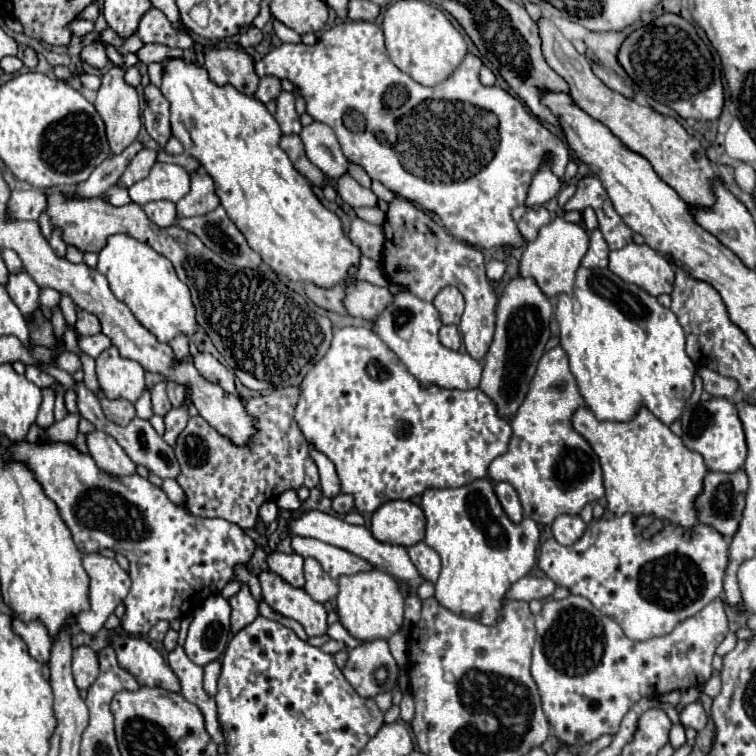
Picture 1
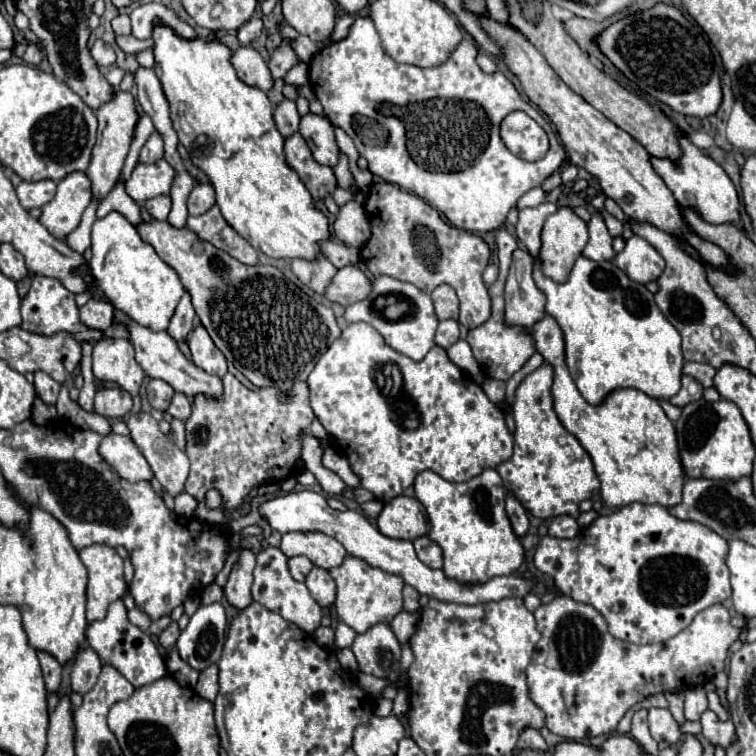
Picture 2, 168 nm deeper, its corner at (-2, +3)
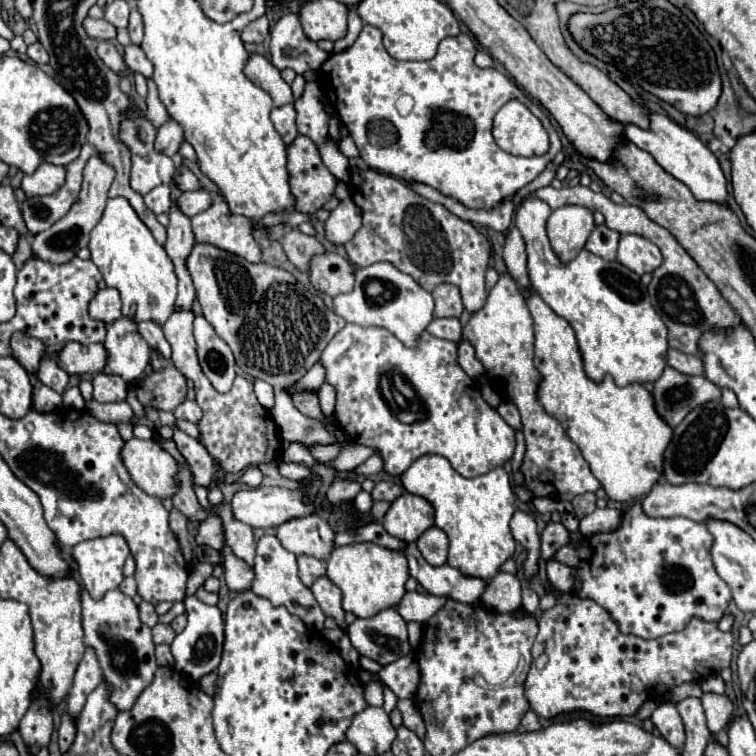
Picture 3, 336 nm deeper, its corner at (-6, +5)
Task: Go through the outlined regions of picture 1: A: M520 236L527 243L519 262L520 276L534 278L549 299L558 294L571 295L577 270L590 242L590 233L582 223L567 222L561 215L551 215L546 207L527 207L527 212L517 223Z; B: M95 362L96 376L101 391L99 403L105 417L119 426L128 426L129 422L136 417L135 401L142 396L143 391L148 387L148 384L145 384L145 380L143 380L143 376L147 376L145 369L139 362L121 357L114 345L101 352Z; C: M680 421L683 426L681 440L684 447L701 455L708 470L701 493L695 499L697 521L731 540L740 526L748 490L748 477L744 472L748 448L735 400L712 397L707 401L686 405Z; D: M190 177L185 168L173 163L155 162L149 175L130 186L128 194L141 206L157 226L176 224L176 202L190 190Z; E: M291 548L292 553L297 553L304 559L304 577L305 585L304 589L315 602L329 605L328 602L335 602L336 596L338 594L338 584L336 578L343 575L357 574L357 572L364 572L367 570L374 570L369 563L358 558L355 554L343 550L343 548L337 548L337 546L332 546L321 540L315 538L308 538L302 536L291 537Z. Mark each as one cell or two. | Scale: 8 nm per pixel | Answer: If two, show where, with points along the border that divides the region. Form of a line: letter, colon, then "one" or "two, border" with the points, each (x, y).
A: two, border (553, 216), (537, 232), (535, 237), (527, 243)
B: two, border (101, 394), (110, 398), (123, 397), (133, 403)
C: two, border (743, 469), (729, 472), (708, 471)
D: two, border (175, 203), (169, 199), (157, 199), (149, 201), (142, 207)
E: two, border (304, 559), (312, 557), (335, 579)

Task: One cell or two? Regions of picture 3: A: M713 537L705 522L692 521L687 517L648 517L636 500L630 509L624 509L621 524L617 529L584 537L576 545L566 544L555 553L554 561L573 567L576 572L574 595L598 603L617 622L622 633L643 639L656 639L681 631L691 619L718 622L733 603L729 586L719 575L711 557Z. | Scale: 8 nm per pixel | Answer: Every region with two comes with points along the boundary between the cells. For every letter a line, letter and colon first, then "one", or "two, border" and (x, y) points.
A: one

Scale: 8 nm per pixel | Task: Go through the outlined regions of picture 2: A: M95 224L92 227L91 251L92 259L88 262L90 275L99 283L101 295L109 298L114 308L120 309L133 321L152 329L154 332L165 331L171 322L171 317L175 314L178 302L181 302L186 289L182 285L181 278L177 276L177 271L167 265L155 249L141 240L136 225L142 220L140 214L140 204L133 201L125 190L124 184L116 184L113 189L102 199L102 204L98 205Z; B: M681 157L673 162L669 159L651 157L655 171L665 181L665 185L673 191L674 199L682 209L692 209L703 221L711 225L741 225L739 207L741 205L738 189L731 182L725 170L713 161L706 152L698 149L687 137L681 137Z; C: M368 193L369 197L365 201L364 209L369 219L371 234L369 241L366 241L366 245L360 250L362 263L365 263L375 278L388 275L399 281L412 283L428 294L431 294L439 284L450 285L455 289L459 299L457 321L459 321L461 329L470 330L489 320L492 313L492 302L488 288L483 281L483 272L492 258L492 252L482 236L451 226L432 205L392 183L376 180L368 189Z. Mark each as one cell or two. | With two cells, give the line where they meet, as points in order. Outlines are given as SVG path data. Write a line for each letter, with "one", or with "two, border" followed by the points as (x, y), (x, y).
A: two, border (98, 219), (115, 210), (135, 226)
B: one
C: one

